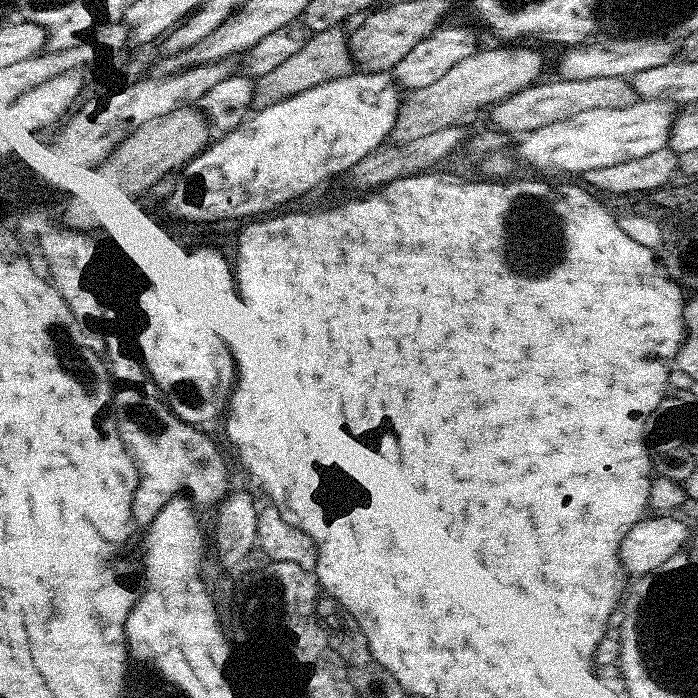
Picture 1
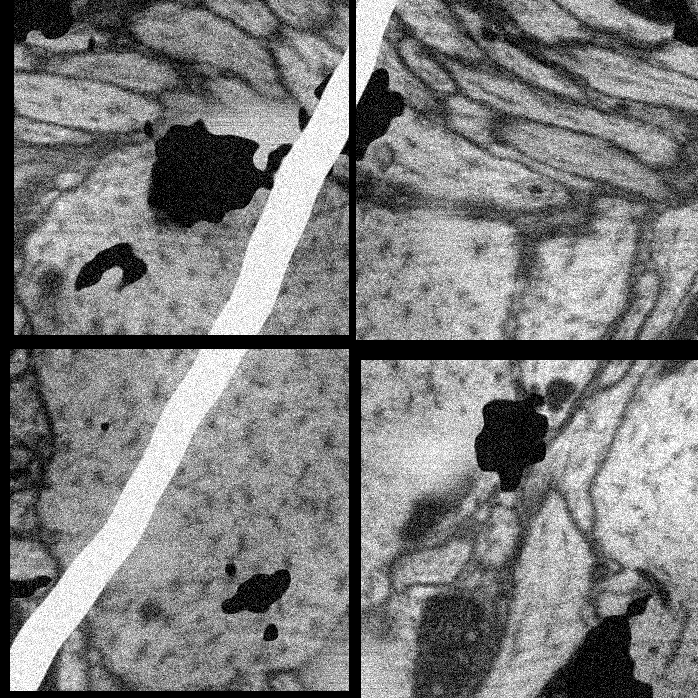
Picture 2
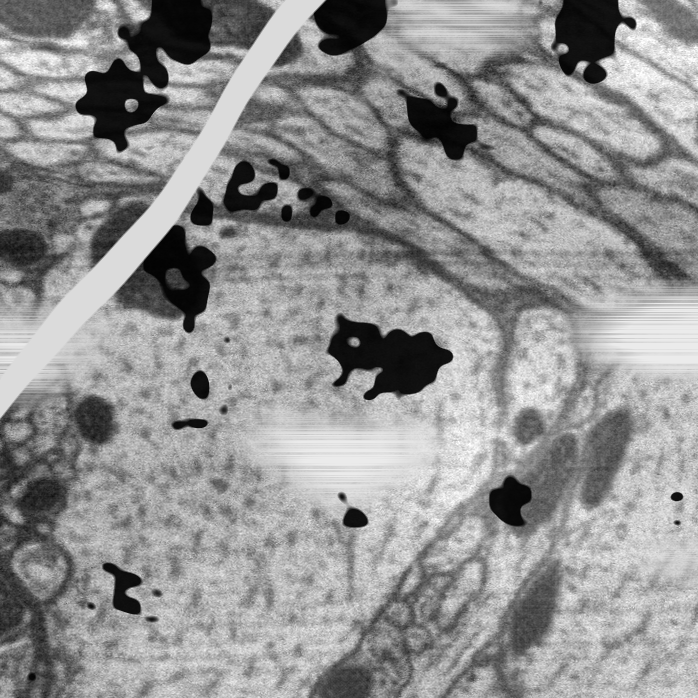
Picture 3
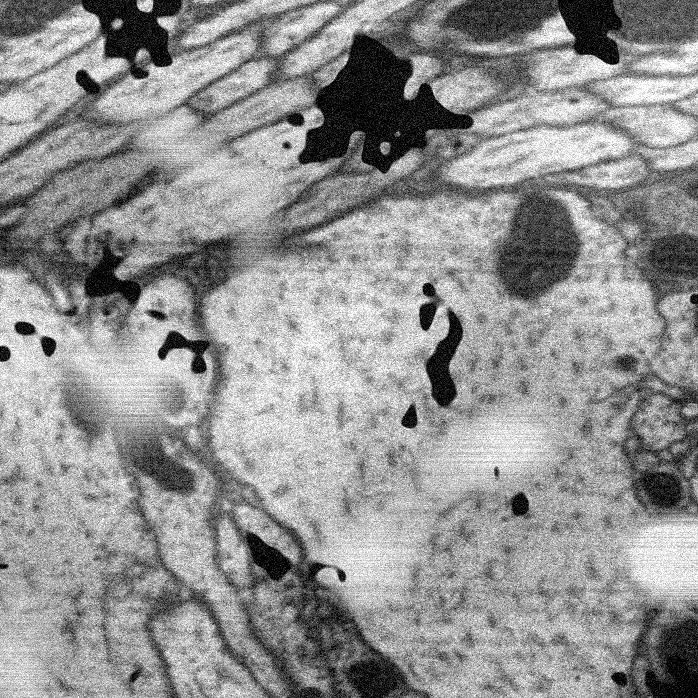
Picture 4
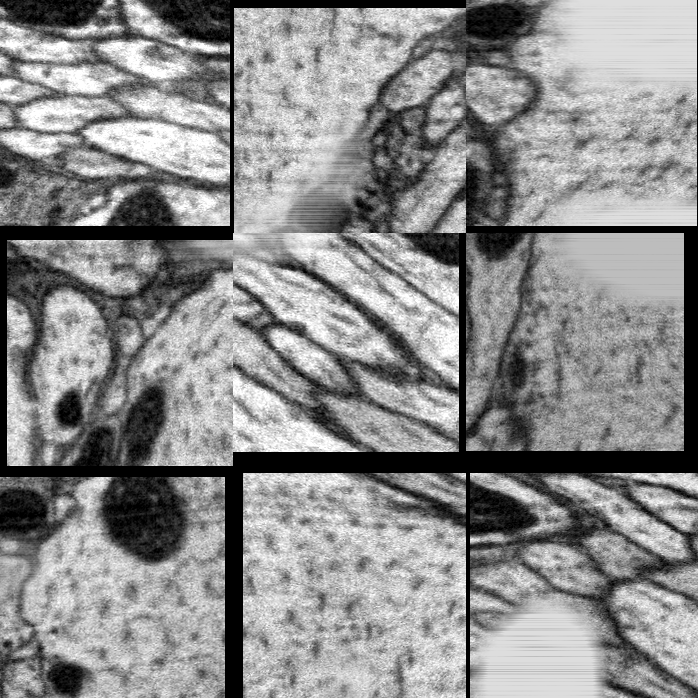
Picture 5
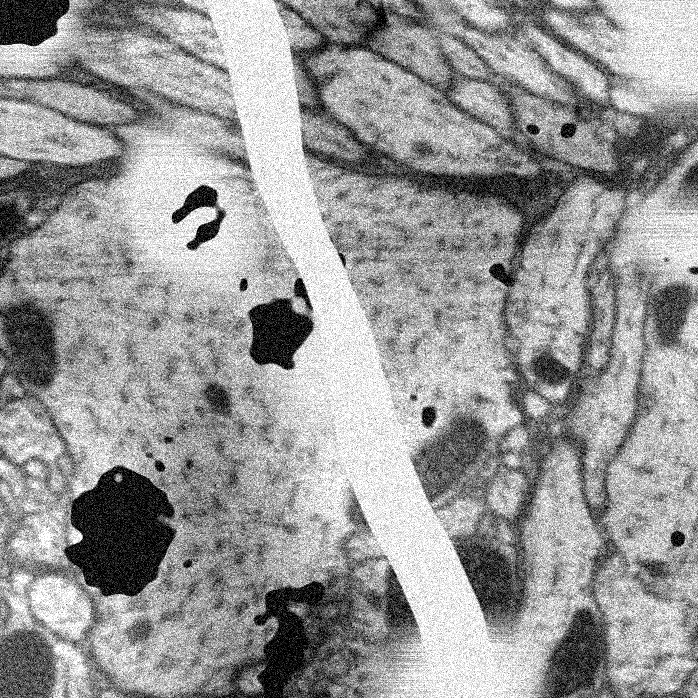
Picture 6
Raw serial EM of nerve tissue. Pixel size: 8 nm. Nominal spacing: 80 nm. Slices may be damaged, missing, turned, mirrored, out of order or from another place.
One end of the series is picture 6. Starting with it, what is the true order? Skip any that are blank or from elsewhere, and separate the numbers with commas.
6, 2, 1, 4, 5, 3

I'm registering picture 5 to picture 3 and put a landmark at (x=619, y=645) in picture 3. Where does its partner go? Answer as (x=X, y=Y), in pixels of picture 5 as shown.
(x=596, y=390)

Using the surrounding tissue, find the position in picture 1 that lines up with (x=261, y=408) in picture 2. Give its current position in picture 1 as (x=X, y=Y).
(x=454, y=402)

